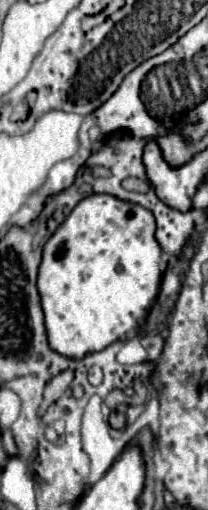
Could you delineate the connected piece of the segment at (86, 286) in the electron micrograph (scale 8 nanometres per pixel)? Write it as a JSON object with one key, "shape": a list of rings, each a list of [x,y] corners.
{"shape":[[[92,194],[84,198],[50,236],[38,270],[38,292],[42,298],[48,342],[58,354],[82,358],[84,354],[104,350],[138,328],[140,318],[148,314],[148,304],[158,296],[162,280],[162,250],[154,238],[154,230],[156,222],[152,212],[140,204],[122,202],[110,194]]]}

